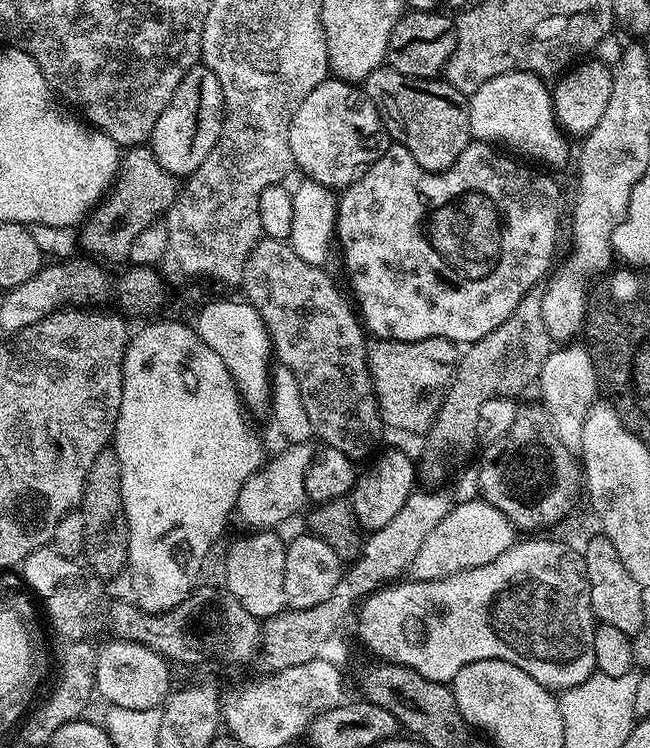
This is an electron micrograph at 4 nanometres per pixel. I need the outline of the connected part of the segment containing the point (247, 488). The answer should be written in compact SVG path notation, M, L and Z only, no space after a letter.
M311 443L306 444L288 444L284 449L277 454L276 457L269 459L264 467L259 472L250 477L244 483L242 490L236 499L236 506L234 509L235 519L241 520L245 524L245 529L248 530L276 530L279 529L279 524L284 524L296 511L299 510L303 504L306 504L306 497L304 494L304 479L308 473L308 468L312 465L314 459L314 448Z

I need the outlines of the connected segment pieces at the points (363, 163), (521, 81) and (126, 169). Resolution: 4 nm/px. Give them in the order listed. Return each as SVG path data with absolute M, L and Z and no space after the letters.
M339 78L326 79L317 88L310 90L310 94L306 94L302 106L298 106L290 122L290 150L293 165L297 169L301 168L307 179L333 190L347 188L363 169L373 164L386 151L389 143L390 137L384 129L384 120L372 104L371 98L355 83Z
M507 72L498 74L498 78L490 78L490 82L482 82L468 101L473 137L480 142L505 144L500 146L513 148L508 149L513 153L521 152L516 153L521 157L533 156L544 164L566 163L570 140L556 121L552 94L549 85L544 84L547 83L535 72Z
M129 147L121 155L120 169L116 172L112 187L83 221L78 232L79 247L85 248L88 251L85 253L92 258L127 261L130 242L134 242L146 226L157 223L167 213L169 206L176 201L177 191L177 177L158 166L158 158L154 158L151 147Z

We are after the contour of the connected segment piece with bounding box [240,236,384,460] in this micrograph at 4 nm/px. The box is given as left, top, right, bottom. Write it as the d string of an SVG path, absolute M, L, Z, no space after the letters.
M262 236L247 256L240 290L244 292L245 301L254 306L262 318L275 359L294 374L313 435L320 438L325 447L342 450L349 459L359 460L377 442L384 424L369 377L365 329L347 297L342 296L324 271L321 265L304 262L287 241Z

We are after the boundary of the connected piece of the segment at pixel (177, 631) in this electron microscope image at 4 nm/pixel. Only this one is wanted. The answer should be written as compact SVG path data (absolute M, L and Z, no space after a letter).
M197 587L192 595L184 599L169 612L143 612L135 602L111 605L107 609L107 627L117 640L133 640L150 650L154 650L165 660L175 664L204 664L207 660L221 660L224 664L244 664L257 659L261 643L261 621L246 610L242 610L242 602L234 598L223 587Z

